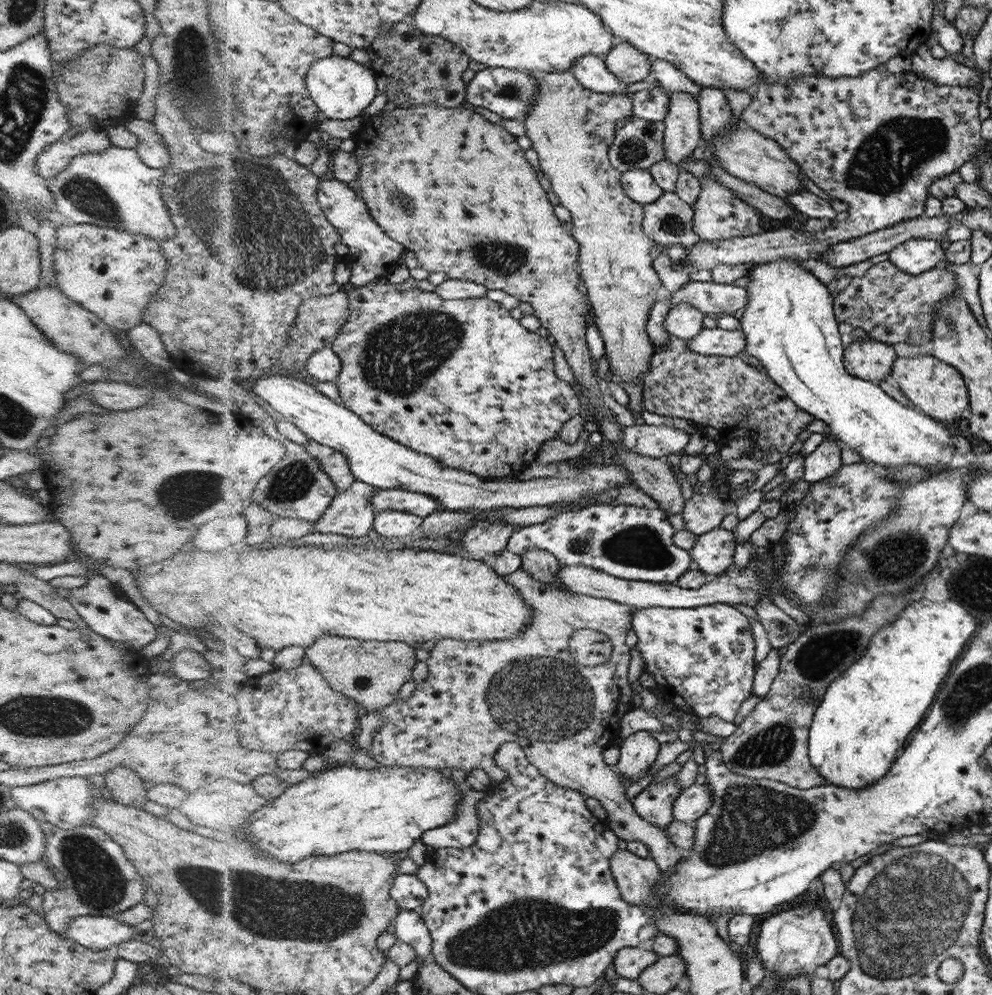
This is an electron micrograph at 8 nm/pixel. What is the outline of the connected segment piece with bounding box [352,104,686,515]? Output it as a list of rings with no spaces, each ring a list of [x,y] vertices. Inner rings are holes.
[[[467,104],[458,106],[456,108],[448,108],[442,105],[422,105],[415,107],[400,107],[391,111],[384,111],[384,114],[376,116],[376,118],[368,117],[366,122],[366,128],[364,132],[359,132],[354,136],[358,140],[358,147],[355,147],[354,153],[359,156],[361,162],[361,173],[356,181],[352,182],[352,186],[358,191],[358,194],[364,200],[369,203],[371,213],[375,216],[377,221],[382,225],[384,231],[392,238],[397,239],[400,243],[404,244],[407,250],[414,251],[417,254],[417,259],[421,268],[428,270],[429,272],[443,272],[450,276],[451,279],[460,281],[469,281],[482,286],[485,286],[490,290],[503,290],[510,296],[518,298],[521,302],[528,302],[532,308],[534,308],[534,316],[536,316],[541,326],[548,329],[550,335],[554,336],[557,345],[564,351],[565,359],[567,360],[568,367],[572,370],[578,385],[587,388],[588,400],[590,406],[596,410],[597,420],[596,423],[599,426],[599,431],[604,436],[604,440],[609,441],[613,446],[613,449],[618,456],[615,457],[619,463],[624,463],[624,467],[628,467],[629,473],[633,475],[633,482],[638,484],[642,490],[651,496],[659,504],[659,508],[668,511],[670,515],[677,513],[683,513],[685,498],[681,491],[681,485],[679,480],[674,476],[671,466],[667,464],[665,459],[659,458],[648,458],[640,456],[638,453],[633,453],[623,449],[624,433],[623,427],[618,423],[616,414],[612,411],[609,406],[599,396],[600,389],[598,387],[597,378],[594,377],[592,372],[591,354],[589,353],[588,345],[586,344],[585,334],[588,325],[589,314],[591,313],[591,307],[587,292],[579,291],[582,288],[582,278],[580,270],[580,257],[581,257],[581,244],[576,242],[574,236],[566,234],[560,220],[554,216],[552,212],[551,200],[546,198],[546,192],[544,188],[540,186],[538,178],[536,178],[535,168],[532,168],[532,164],[524,158],[524,149],[520,148],[520,145],[516,142],[516,137],[511,133],[508,133],[502,125],[494,123],[485,118],[484,112],[480,110],[474,110]]]

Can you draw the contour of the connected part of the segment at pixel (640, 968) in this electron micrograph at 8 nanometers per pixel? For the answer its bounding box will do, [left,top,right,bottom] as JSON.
[613,947,659,979]

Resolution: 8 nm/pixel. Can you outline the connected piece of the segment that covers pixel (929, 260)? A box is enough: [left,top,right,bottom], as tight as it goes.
[888,239,945,275]

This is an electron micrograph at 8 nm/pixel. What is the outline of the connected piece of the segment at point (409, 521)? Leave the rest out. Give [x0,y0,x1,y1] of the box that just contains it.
[375,509,424,538]

